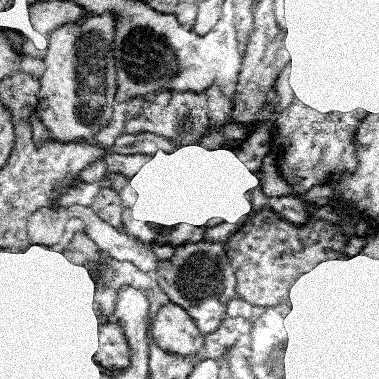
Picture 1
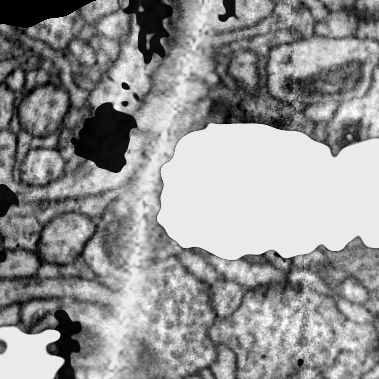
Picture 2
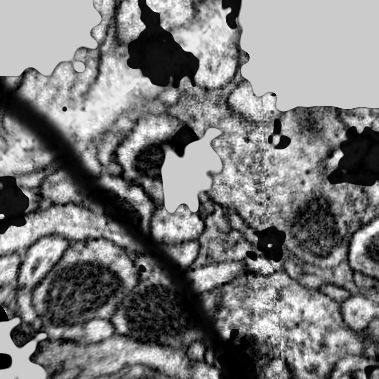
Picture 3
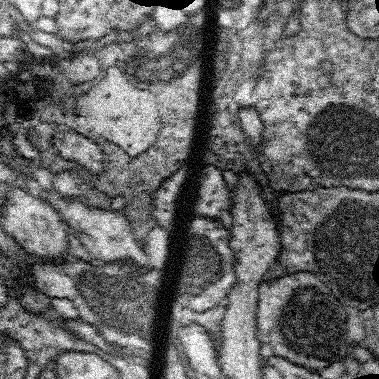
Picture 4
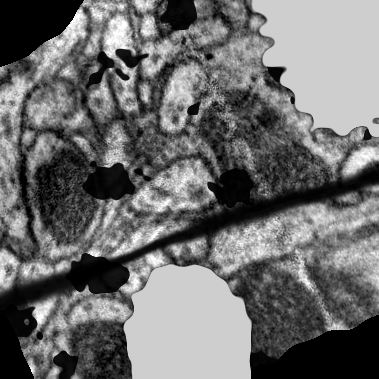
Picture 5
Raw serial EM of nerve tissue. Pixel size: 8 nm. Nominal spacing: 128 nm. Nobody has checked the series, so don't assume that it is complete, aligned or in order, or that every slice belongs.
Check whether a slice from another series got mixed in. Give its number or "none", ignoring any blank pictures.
none

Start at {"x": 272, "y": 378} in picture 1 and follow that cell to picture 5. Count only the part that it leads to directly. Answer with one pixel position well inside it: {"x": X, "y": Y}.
{"x": 107, "y": 331}

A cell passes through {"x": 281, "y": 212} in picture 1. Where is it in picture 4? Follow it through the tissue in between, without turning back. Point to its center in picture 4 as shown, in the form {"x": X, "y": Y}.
{"x": 251, "y": 123}

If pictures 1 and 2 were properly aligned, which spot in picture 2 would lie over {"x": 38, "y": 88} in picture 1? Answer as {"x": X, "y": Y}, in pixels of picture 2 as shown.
{"x": 297, "y": 37}

